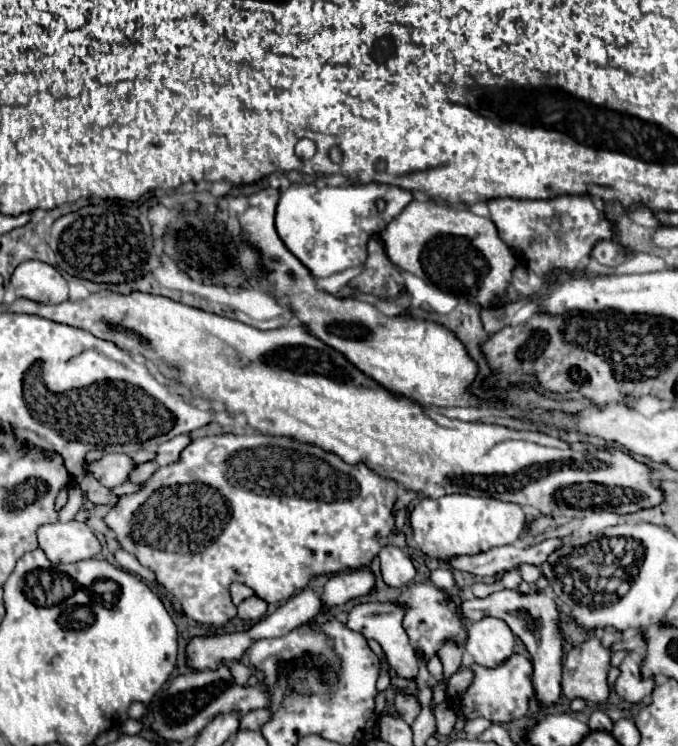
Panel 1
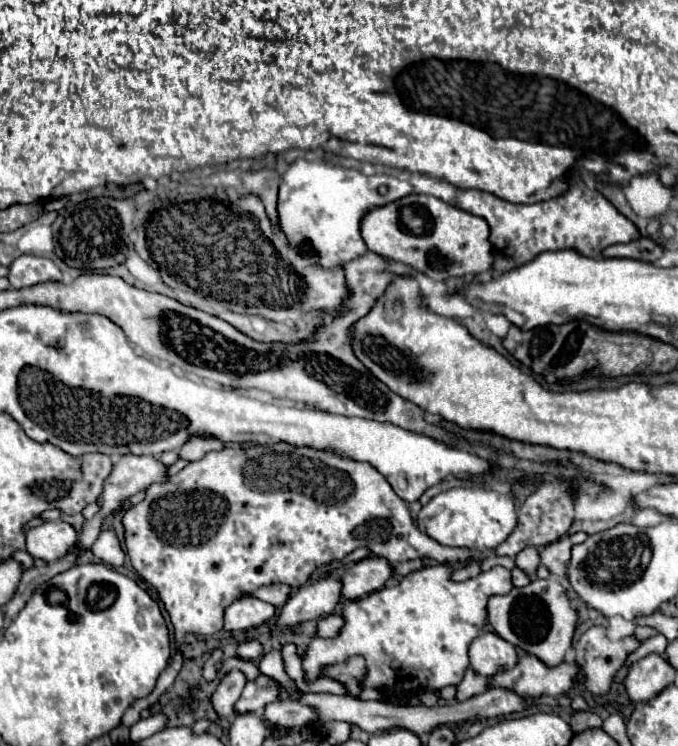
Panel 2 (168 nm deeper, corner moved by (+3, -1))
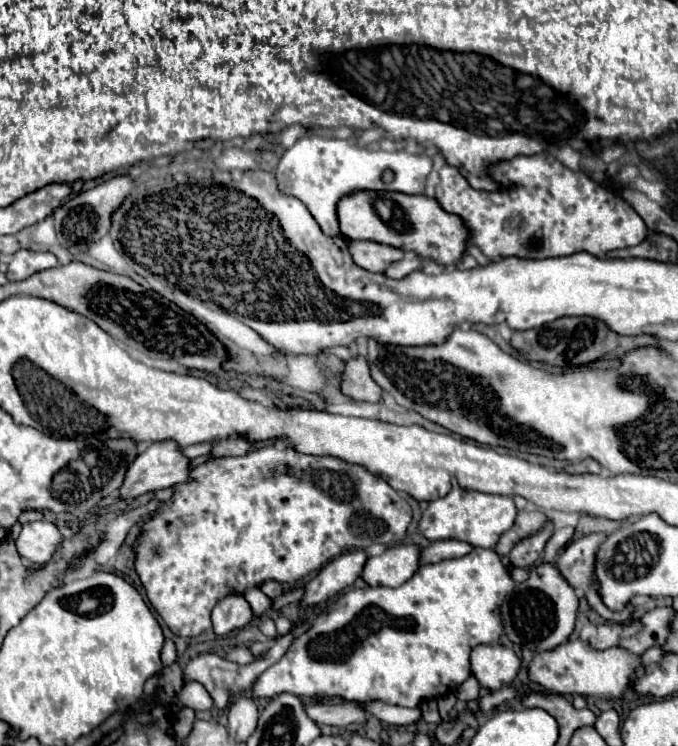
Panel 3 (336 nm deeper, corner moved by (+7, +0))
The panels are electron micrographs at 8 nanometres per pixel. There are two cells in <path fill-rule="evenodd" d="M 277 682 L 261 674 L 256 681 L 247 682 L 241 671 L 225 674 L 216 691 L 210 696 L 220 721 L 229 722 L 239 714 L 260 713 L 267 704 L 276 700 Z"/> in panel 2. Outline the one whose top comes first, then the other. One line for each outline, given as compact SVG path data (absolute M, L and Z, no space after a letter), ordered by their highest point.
M232 670L225 674L219 682L216 691L210 696L215 712L219 714L220 721L229 722L233 717L233 706L241 696L247 679L241 671Z
M261 674L256 681L246 683L241 696L233 706L233 717L239 714L260 713L267 704L276 700L277 682Z

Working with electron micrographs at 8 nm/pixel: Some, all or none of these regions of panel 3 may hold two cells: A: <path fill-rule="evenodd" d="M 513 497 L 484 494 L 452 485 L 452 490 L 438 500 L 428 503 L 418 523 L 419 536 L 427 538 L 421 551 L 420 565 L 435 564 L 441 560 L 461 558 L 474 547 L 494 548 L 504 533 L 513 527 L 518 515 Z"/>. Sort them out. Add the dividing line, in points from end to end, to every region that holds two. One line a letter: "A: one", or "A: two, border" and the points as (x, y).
A: two, border (427, 543), (438, 539), (460, 539), (474, 546)

